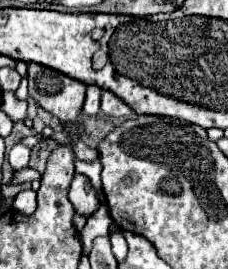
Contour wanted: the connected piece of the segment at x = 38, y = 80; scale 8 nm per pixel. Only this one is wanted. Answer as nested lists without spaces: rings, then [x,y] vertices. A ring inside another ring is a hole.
[[[35,62],[29,64],[29,94],[43,110],[59,118],[65,130],[71,134],[77,132],[85,88],[87,86],[79,80],[73,80]]]

